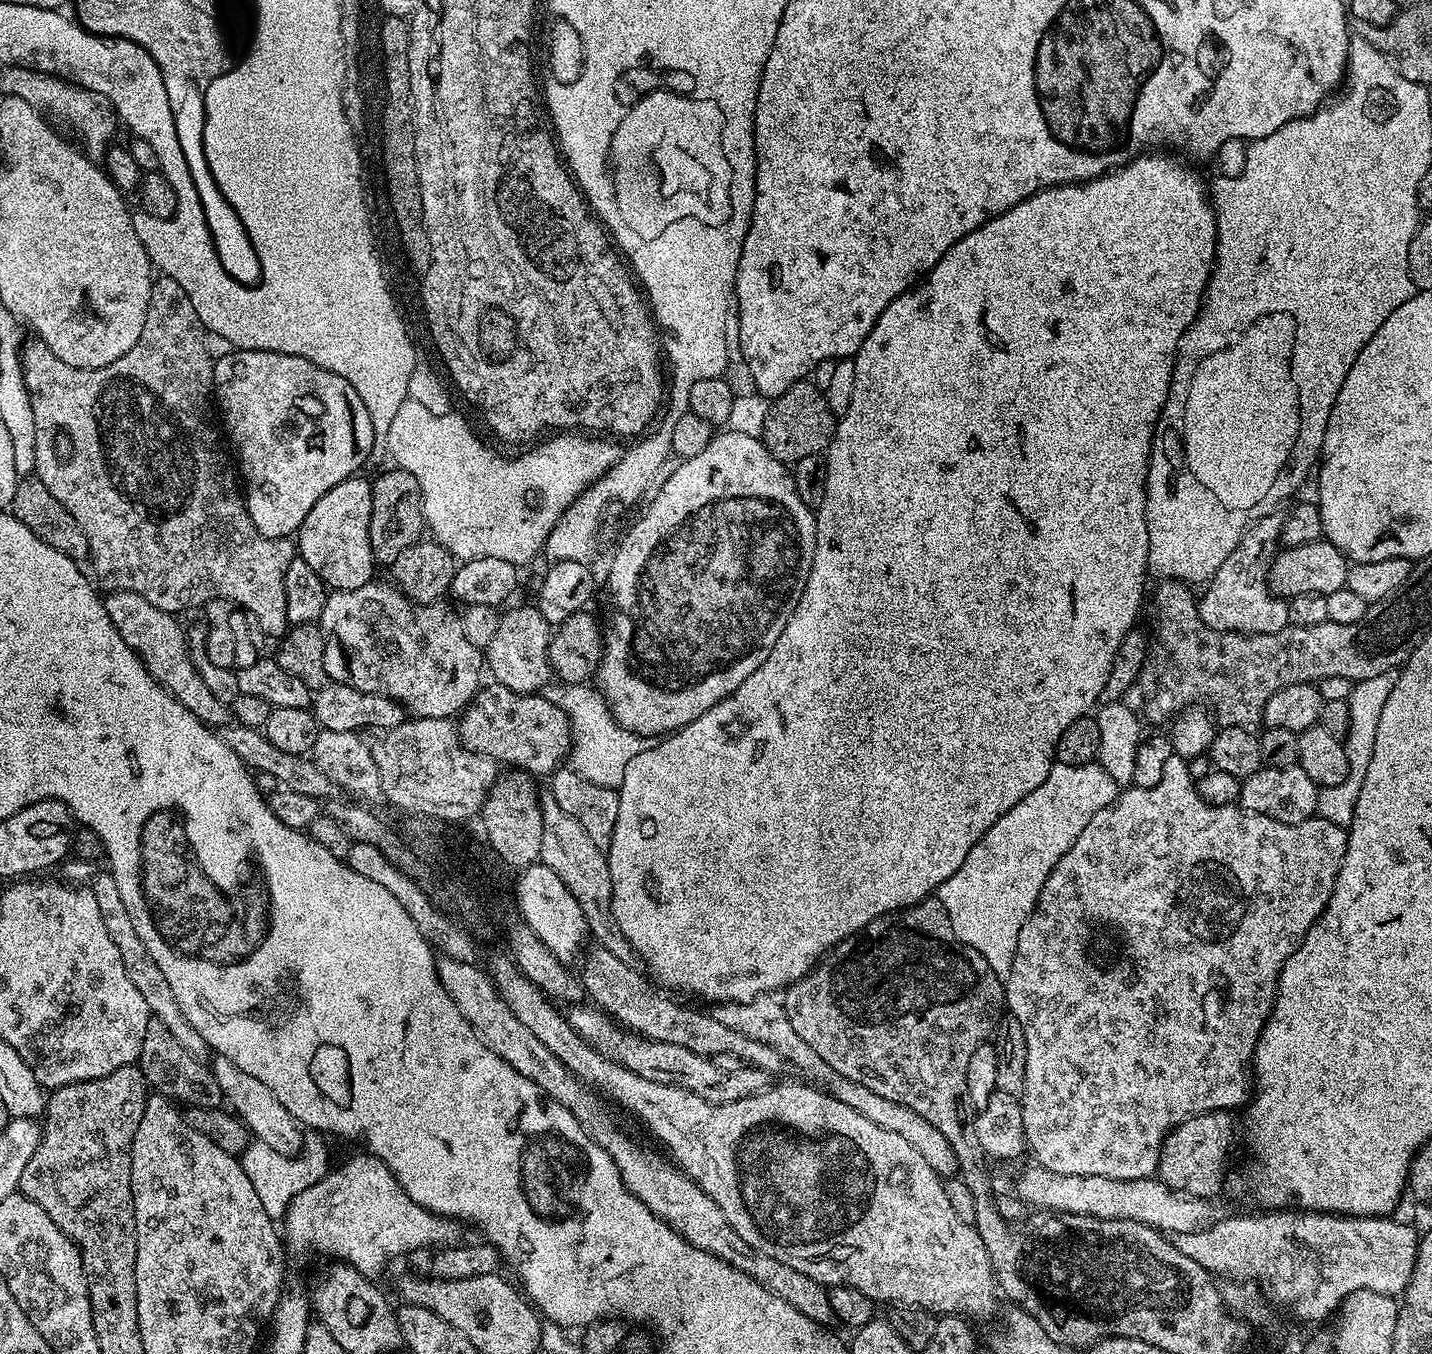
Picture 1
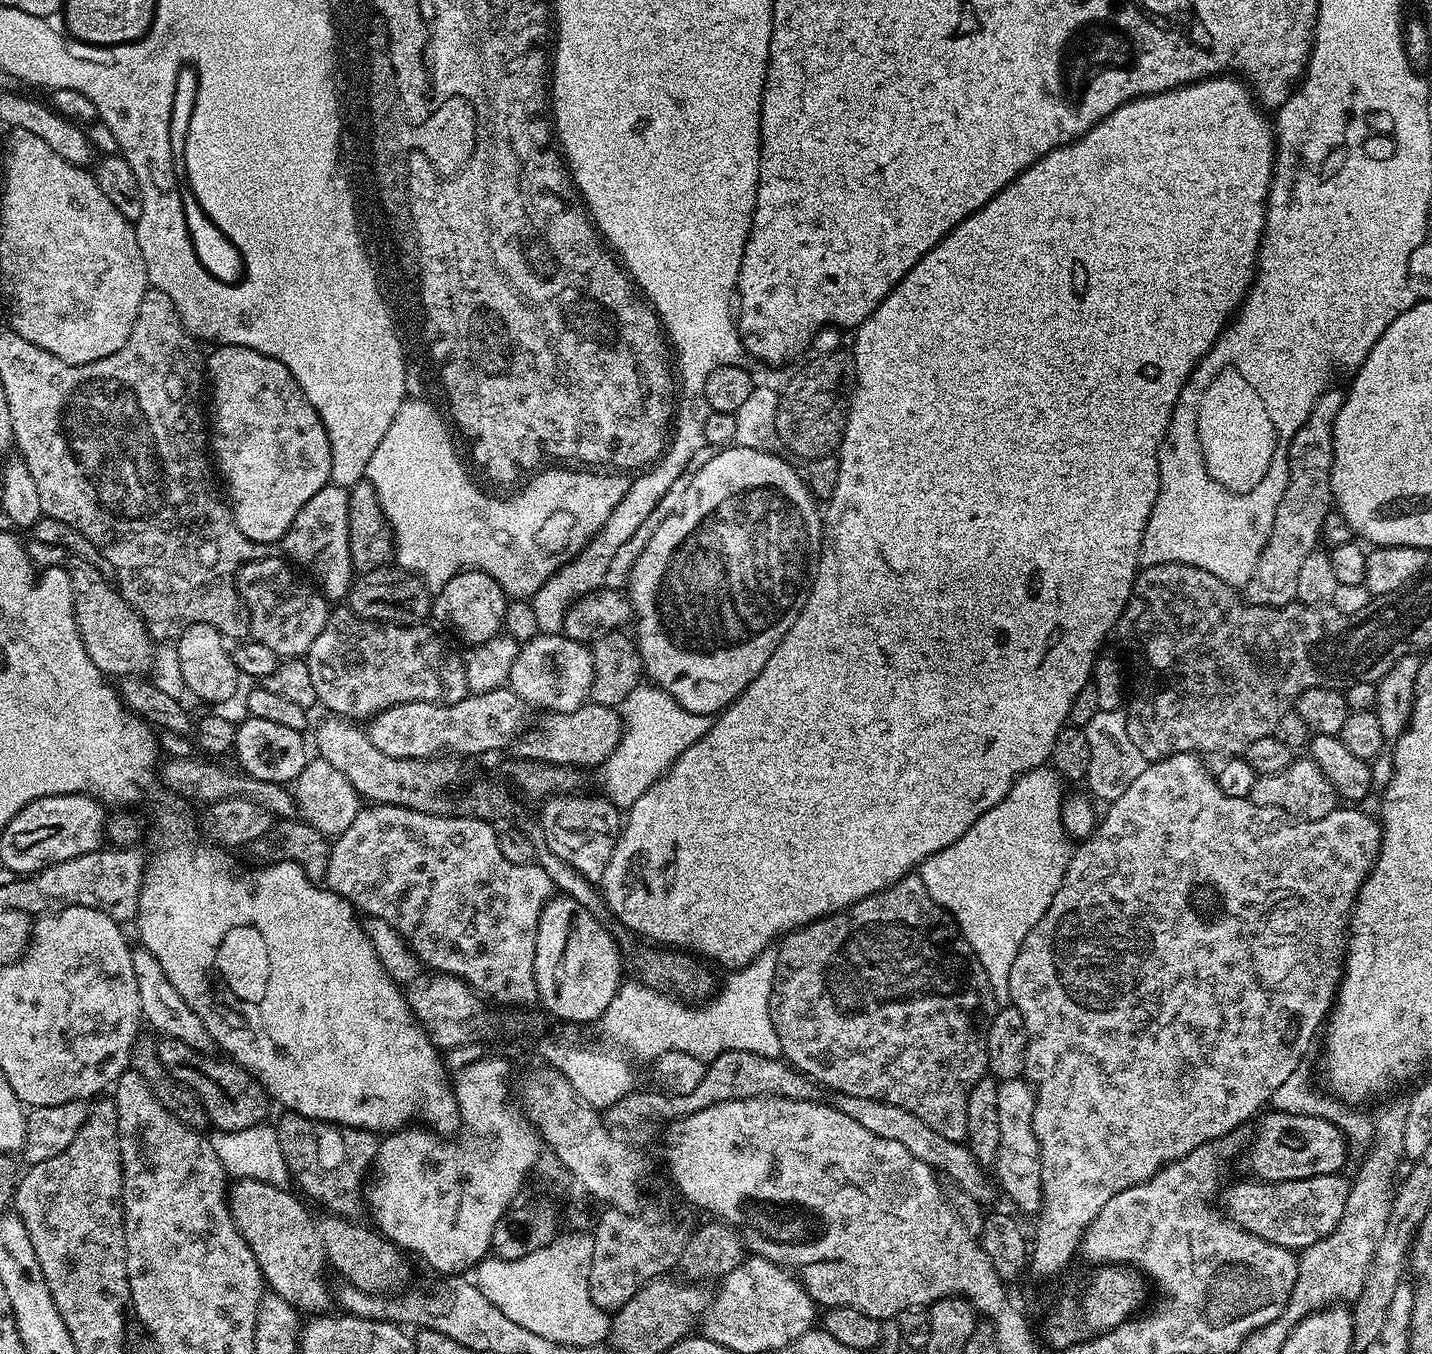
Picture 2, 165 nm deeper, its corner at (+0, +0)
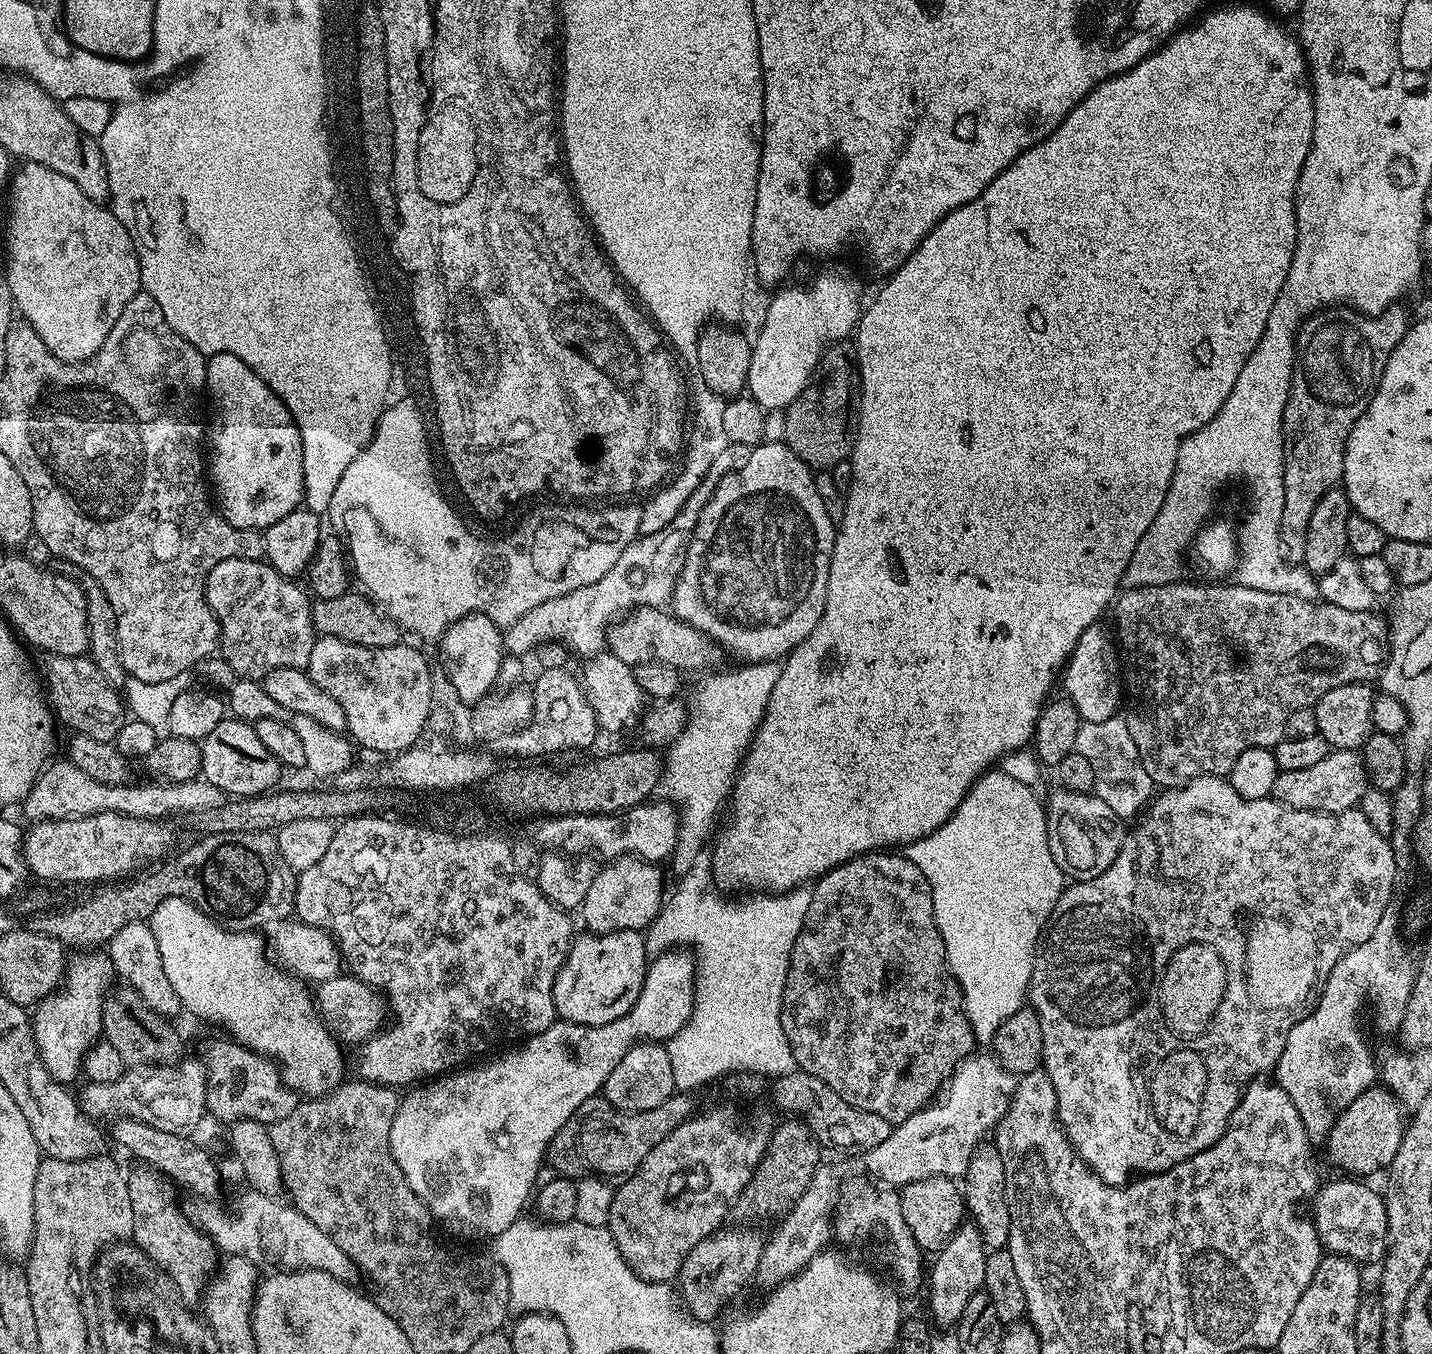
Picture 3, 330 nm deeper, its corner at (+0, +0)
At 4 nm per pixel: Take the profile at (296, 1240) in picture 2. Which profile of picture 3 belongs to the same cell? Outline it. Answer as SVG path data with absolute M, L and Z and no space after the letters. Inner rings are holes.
M129 1116L119 1117L112 1128L112 1136L132 1156L145 1160L145 1165L151 1166L162 1173L169 1181L177 1185L185 1184L194 1196L198 1198L212 1198L220 1188L220 1172L212 1161L212 1156L204 1148L195 1144L195 1139L179 1136L178 1134L166 1134L166 1130L154 1130L141 1120L132 1120Z

